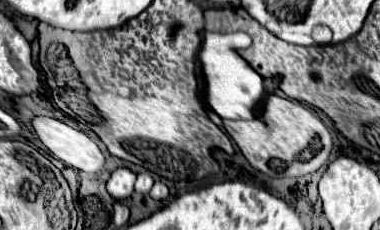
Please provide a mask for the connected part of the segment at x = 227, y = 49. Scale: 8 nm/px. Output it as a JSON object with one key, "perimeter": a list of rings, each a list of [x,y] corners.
{"perimeter":[[[204,33],[204,43],[198,53],[198,59],[202,63],[202,71],[206,77],[206,103],[208,107],[218,113],[222,119],[254,119],[254,109],[264,97],[264,79],[236,53],[236,37],[238,33]]]}

